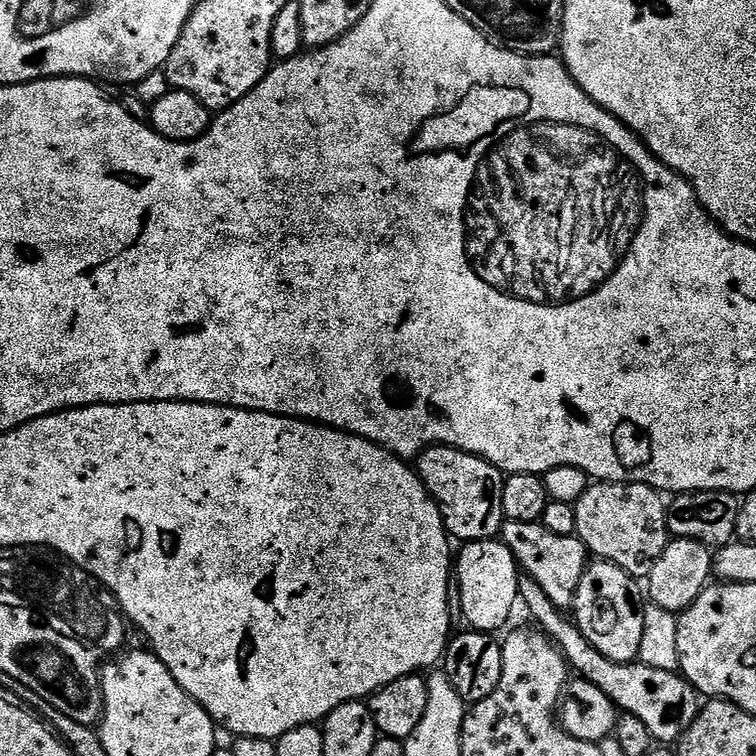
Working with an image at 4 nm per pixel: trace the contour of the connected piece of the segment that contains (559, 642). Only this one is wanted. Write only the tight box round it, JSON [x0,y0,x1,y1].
[518,574,702,745]

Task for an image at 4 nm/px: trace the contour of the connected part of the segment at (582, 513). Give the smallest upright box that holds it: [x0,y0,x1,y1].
[575,482,670,578]

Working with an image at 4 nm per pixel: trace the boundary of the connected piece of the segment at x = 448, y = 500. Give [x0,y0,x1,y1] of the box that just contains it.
[414,446,506,541]

